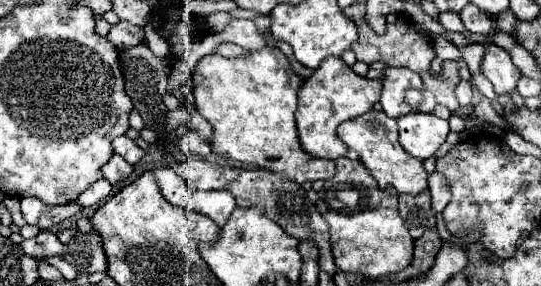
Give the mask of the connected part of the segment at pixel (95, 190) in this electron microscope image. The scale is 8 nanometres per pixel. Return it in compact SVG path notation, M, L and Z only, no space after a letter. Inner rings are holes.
M99 179L99 181L95 181L93 185L89 185L89 189L85 189L85 191L79 195L77 203L79 203L81 207L91 207L91 205L97 205L97 203L101 203L103 199L107 199L109 193L111 193L111 183L109 183L107 179Z

